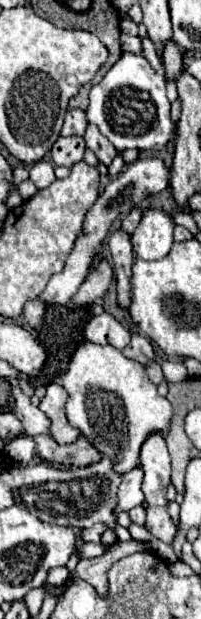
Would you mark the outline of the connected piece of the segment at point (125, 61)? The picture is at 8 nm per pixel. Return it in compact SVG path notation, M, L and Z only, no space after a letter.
M123 53L105 77L93 85L89 93L87 121L97 125L117 151L165 151L167 143L177 137L177 121L173 121L169 109L171 103L165 95L163 77L157 75L141 55Z

